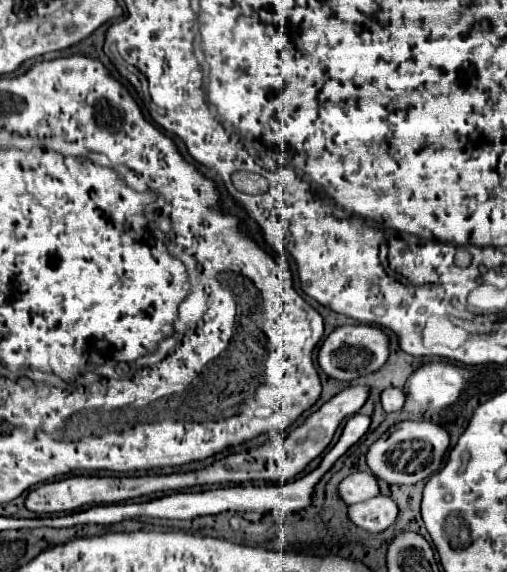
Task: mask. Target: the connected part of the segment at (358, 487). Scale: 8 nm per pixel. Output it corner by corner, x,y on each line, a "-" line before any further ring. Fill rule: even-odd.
360,471
350,473
338,485
338,495
346,505
372,499
378,493
380,493
378,481
376,481
376,477
372,473
360,473

